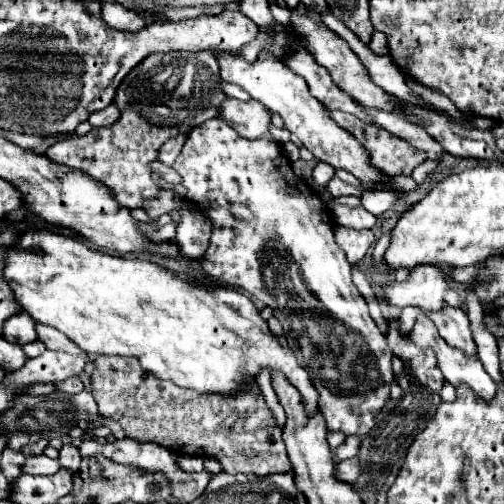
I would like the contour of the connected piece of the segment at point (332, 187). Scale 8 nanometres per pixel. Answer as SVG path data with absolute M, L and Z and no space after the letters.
M333 179L333 181L327 185L327 189L329 189L331 195L335 195L335 197L341 197L341 195L355 195L355 197L361 197L361 195L363 195L363 191L361 191L359 187L349 185L349 183L343 183L341 179Z

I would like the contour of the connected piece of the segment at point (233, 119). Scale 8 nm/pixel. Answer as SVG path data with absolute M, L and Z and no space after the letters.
M225 97L219 109L219 117L223 117L223 121L227 121L227 125L231 125L245 139L257 139L269 131L271 113L255 99L239 101L235 97Z

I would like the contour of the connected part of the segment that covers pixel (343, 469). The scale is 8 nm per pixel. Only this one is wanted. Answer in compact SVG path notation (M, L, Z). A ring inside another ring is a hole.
M355 457L351 459L345 459L345 461L339 461L337 465L337 481L343 481L343 483L351 483L359 477L361 469L359 469L359 461Z

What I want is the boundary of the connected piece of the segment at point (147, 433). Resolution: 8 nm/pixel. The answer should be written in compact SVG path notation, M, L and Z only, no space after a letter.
M99 355L91 375L91 393L99 405L99 413L115 419L123 427L127 439L151 441L171 449L175 455L215 457L229 475L271 475L291 471L281 429L265 405L259 387L237 397L199 395L171 381L159 381L143 373L137 365L127 365L123 357Z

